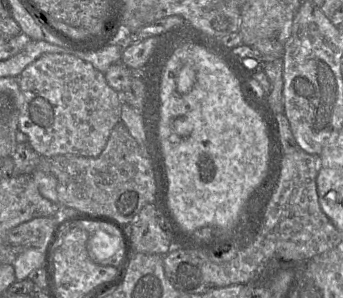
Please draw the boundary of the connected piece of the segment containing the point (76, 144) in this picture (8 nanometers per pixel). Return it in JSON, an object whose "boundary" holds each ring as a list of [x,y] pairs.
{"boundary":[[[45,53],[29,64],[17,77],[22,94],[18,130],[27,136],[41,157],[71,154],[97,157],[105,148],[114,126],[121,121],[122,96],[111,88],[104,73],[73,53]]]}

